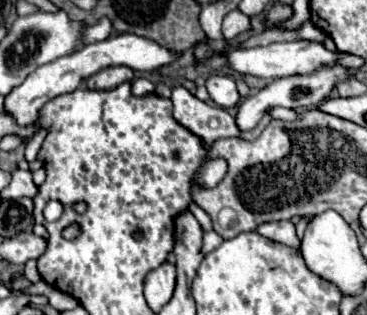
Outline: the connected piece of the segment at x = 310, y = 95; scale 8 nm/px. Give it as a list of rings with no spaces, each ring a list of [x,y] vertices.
[[[335,64],[335,66],[321,66],[317,72],[313,74],[293,74],[293,76],[285,76],[285,78],[277,78],[273,82],[269,82],[265,88],[261,88],[255,96],[249,96],[247,100],[243,100],[239,104],[239,112],[237,112],[237,126],[245,132],[245,130],[253,130],[255,124],[263,118],[265,112],[269,112],[275,106],[283,106],[283,108],[317,108],[321,106],[325,100],[331,98],[333,90],[337,88],[337,84],[347,82],[351,76],[351,70]]]

